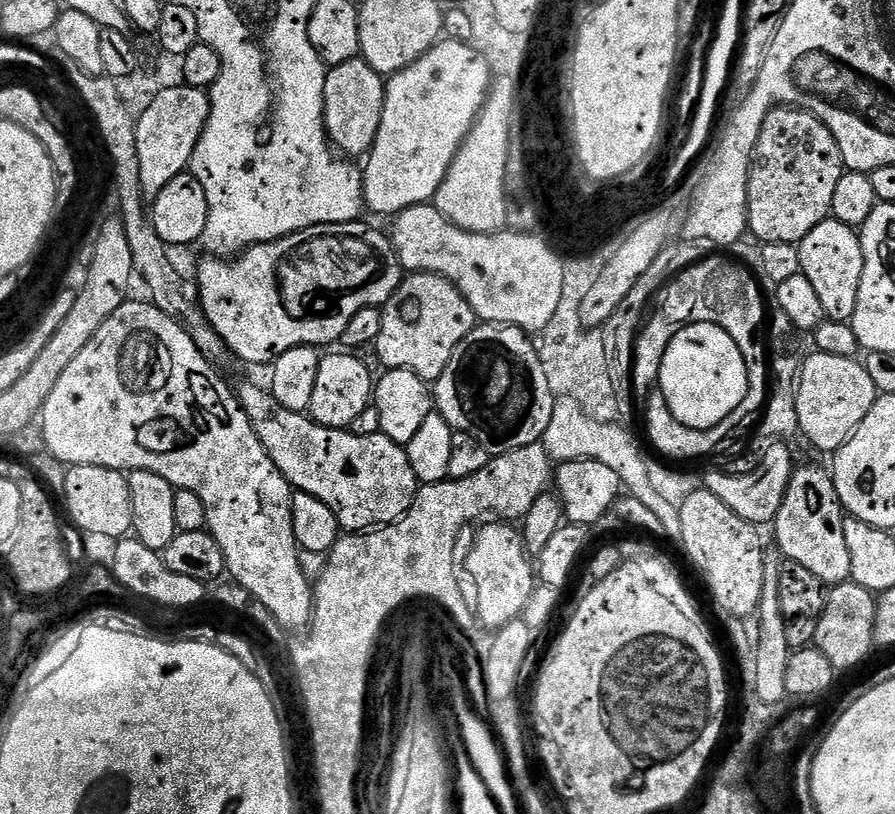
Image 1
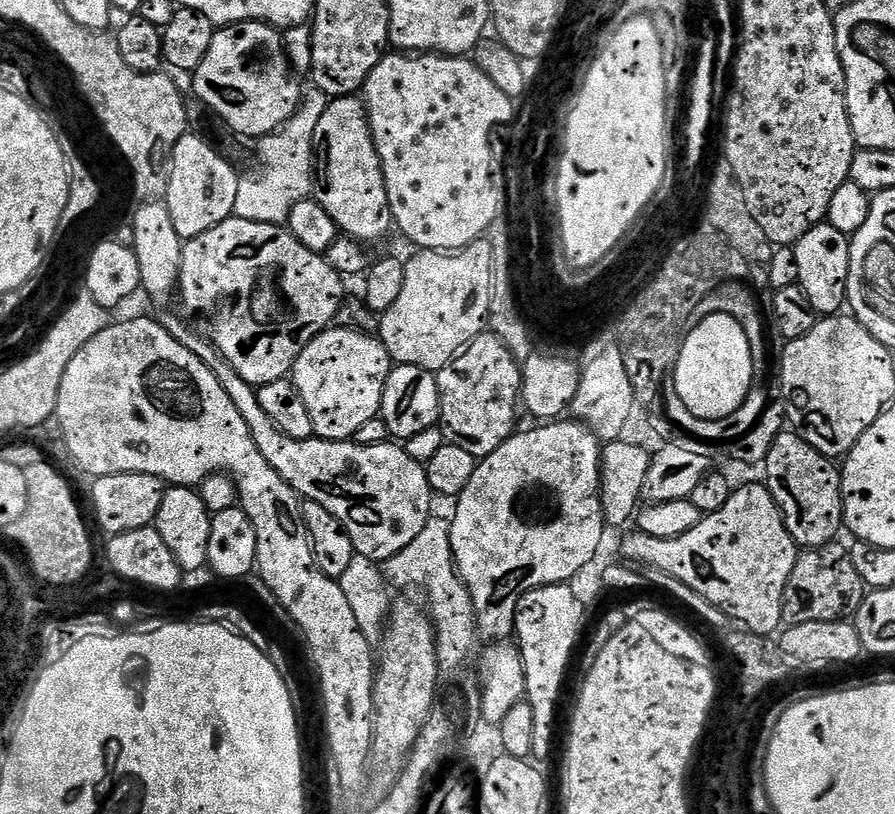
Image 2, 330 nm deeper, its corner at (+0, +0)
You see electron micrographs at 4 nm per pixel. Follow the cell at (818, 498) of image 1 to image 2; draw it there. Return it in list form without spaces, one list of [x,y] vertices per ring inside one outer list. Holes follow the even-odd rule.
[[[785,430],[778,434],[778,438],[774,438],[774,446],[770,446],[770,454],[764,459],[762,471],[768,475],[766,486],[774,502],[778,502],[778,510],[786,522],[786,530],[790,530],[797,546],[804,550],[825,548],[839,537],[836,535],[844,528],[844,495],[840,489],[841,469],[833,457],[814,450],[814,446],[803,440],[799,432]]]

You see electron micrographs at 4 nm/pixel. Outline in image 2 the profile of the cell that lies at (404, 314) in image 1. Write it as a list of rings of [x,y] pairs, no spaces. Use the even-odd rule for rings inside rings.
[[[486,238],[475,240],[468,248],[461,248],[458,252],[430,252],[420,250],[415,253],[417,256],[407,257],[404,269],[406,270],[406,283],[402,286],[402,295],[396,299],[394,306],[386,310],[380,316],[380,330],[378,339],[386,346],[388,353],[392,355],[396,364],[409,364],[425,368],[427,372],[437,373],[445,368],[455,356],[460,355],[477,336],[485,331],[488,324],[488,311],[490,310],[490,294],[492,293],[492,247]]]

